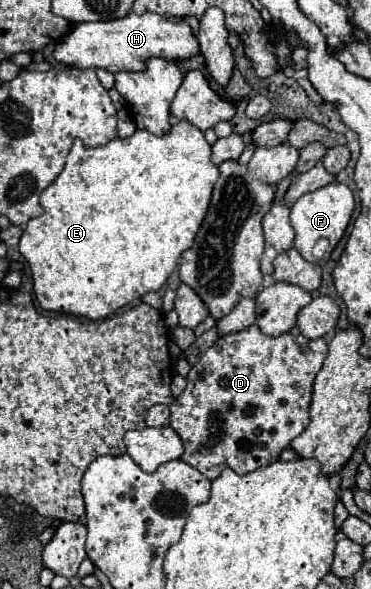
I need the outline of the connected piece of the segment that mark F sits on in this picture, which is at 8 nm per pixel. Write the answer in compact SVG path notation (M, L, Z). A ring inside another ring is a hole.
M330 183L318 191L310 191L302 195L292 205L292 211L290 211L290 223L296 231L294 247L298 249L298 253L311 263L321 264L326 261L338 241L342 239L350 223L352 211L354 211L354 193L342 183Z

